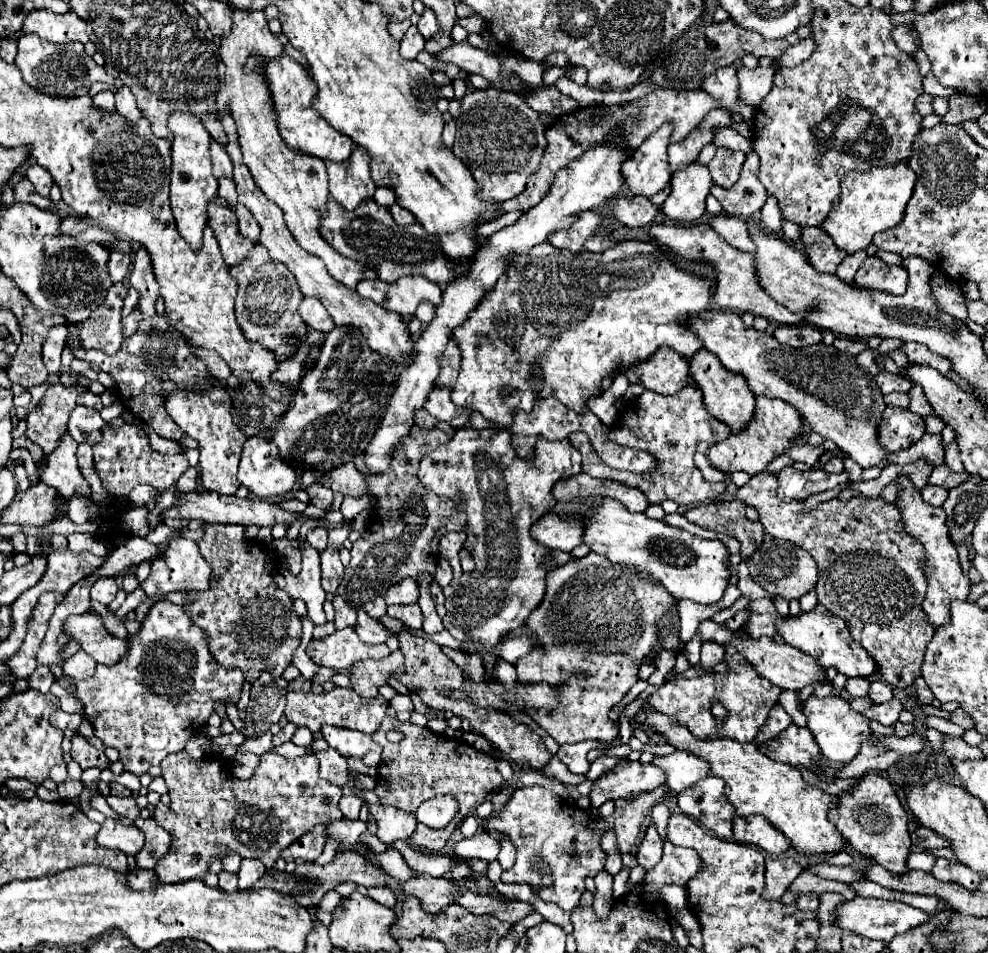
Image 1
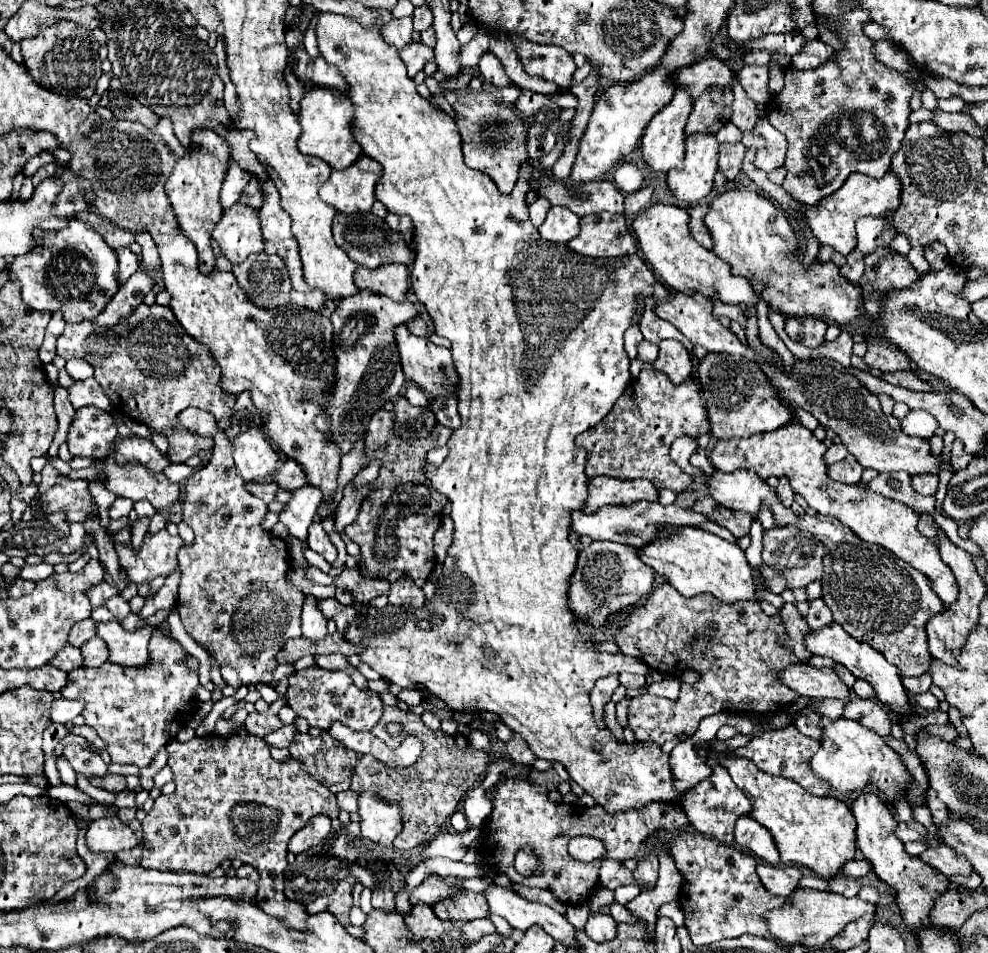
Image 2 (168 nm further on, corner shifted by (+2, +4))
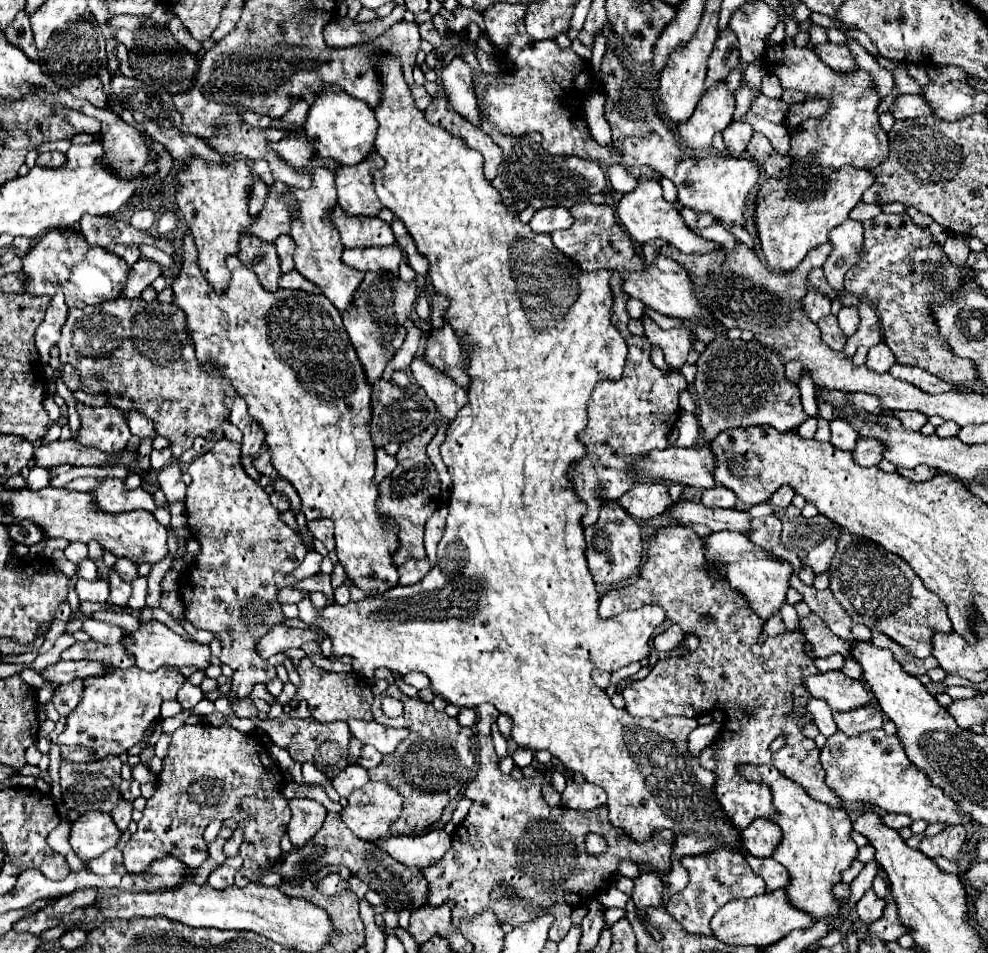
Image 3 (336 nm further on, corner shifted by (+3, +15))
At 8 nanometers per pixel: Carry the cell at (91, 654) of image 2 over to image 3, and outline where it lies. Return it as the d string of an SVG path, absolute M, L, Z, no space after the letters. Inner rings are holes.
M87 618L83 622L83 630L97 642L103 642L103 644L115 644L121 640L123 636L123 630L119 626L113 626L113 624L105 624L105 622L99 622L95 618Z

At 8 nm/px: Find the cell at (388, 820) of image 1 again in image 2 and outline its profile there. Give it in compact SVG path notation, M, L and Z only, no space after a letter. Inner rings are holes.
M374 793L358 795L358 813L362 817L362 835L378 845L390 847L394 837L402 831L402 817L396 803L386 803Z

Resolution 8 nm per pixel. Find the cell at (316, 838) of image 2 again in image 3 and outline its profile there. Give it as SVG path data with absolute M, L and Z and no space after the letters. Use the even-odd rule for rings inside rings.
M293 798L289 800L291 820L287 824L287 836L293 844L309 842L321 828L327 810L323 804L309 798Z

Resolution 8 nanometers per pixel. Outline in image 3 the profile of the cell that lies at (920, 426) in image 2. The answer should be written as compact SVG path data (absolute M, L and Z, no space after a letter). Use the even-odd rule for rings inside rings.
M903 410L903 412L895 412L895 416L903 422L905 428L909 430L919 430L925 422L927 422L927 416L921 414L921 412L909 412L909 410Z

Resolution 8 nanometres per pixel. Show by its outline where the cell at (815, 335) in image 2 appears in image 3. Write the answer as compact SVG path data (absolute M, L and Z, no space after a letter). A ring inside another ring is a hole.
M811 290L803 298L803 308L805 308L807 316L813 322L819 322L823 316L827 316L831 312L831 298L827 298L827 296Z

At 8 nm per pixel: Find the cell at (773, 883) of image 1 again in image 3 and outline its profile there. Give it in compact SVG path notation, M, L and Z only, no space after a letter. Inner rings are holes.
M745 852L745 860L749 862L751 870L765 880L765 890L773 892L779 888L785 888L789 884L789 876L781 864L777 864L773 858L753 858Z

